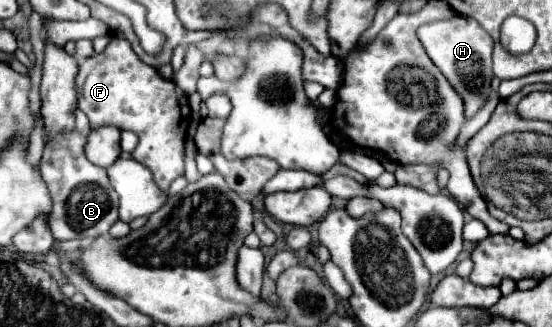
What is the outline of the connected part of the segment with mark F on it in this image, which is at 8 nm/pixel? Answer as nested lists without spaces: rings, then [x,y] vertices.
[[[114,36],[112,42],[106,46],[104,52],[94,54],[80,62],[80,72],[78,72],[78,108],[88,116],[90,126],[116,126],[120,130],[130,130],[138,134],[140,142],[138,148],[132,152],[132,156],[150,168],[154,182],[162,192],[168,192],[170,184],[184,174],[184,140],[186,140],[186,130],[192,118],[190,106],[188,106],[188,96],[174,86],[172,80],[164,80],[152,66],[144,64],[132,50],[130,42],[124,38]]]

